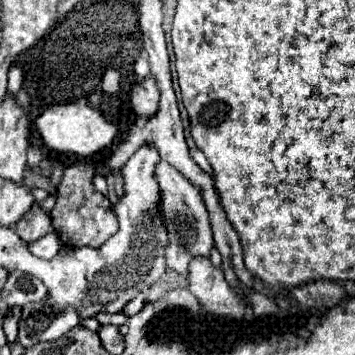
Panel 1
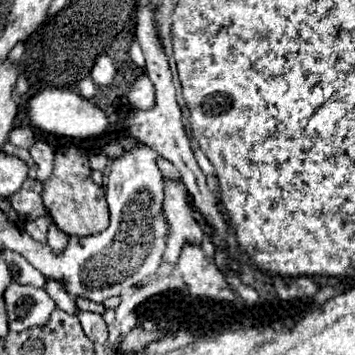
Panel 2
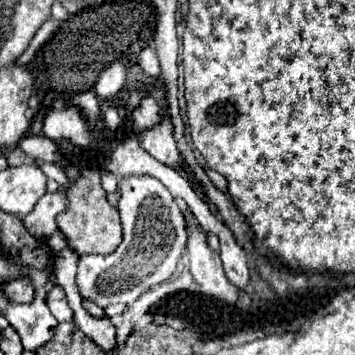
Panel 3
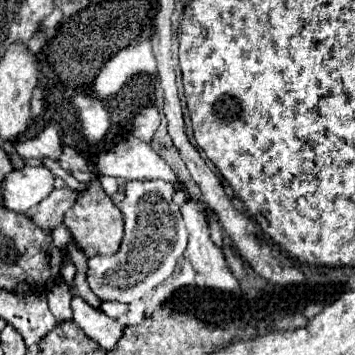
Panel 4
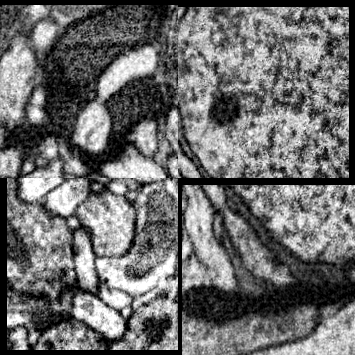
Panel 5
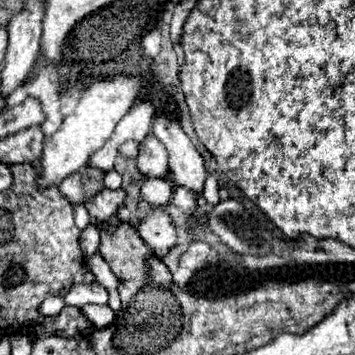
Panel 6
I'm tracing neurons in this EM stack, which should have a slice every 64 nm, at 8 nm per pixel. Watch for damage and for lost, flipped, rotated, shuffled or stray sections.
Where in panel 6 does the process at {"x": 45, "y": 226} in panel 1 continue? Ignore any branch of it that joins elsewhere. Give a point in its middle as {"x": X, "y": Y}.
{"x": 82, "y": 186}

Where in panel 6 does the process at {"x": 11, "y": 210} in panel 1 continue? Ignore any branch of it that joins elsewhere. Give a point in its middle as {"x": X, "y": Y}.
{"x": 103, "y": 104}

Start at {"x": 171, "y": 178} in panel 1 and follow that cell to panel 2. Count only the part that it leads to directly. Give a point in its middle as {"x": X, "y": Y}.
{"x": 184, "y": 231}

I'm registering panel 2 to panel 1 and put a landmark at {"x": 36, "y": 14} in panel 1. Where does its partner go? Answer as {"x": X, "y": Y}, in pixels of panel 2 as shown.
{"x": 39, "y": 0}

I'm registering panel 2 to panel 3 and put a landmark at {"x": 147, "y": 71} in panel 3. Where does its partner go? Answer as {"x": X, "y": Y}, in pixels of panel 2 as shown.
{"x": 139, "y": 61}

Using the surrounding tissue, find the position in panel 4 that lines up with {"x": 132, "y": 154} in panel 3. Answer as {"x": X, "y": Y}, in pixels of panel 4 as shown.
{"x": 134, "y": 152}

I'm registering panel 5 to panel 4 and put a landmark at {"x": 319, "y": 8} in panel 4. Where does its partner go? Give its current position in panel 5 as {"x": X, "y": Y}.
{"x": 312, "y": 14}

